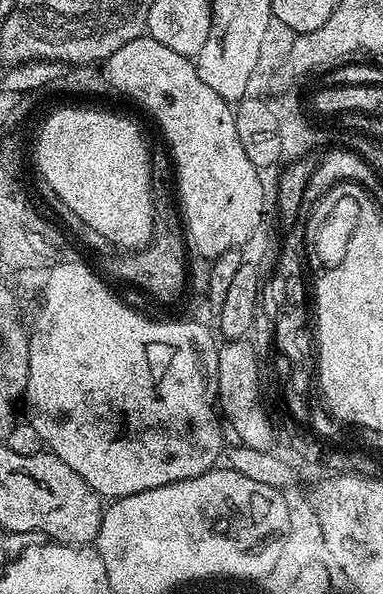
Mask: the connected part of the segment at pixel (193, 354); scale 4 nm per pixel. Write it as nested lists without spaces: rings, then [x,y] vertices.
[[[74,258],[65,262],[55,263],[55,268],[46,276],[46,285],[40,289],[40,307],[42,309],[33,317],[32,325],[28,335],[34,339],[34,344],[30,344],[30,354],[28,355],[28,384],[24,397],[24,408],[26,404],[25,419],[40,434],[43,445],[53,455],[58,456],[92,490],[96,490],[103,498],[121,498],[140,494],[144,490],[152,490],[156,486],[168,486],[172,482],[180,482],[188,478],[196,478],[200,474],[210,471],[219,463],[223,455],[224,447],[220,438],[220,405],[218,403],[218,349],[219,345],[214,344],[210,337],[210,328],[205,324],[198,323],[193,318],[186,320],[149,320],[142,312],[137,312],[134,308],[129,308],[122,300],[117,300],[110,293],[110,288],[105,279],[98,274],[93,267],[86,264],[77,264]]]

